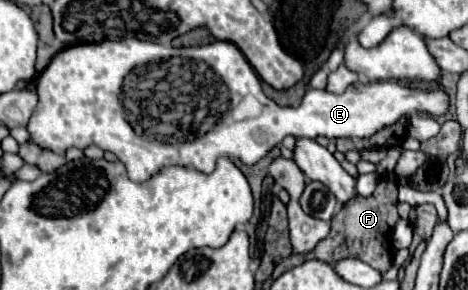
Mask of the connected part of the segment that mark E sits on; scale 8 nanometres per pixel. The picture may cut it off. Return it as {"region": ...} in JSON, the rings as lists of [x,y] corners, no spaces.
{"region":[[[137,38],[67,46],[53,56],[51,64],[39,76],[37,96],[37,110],[27,124],[31,144],[55,154],[65,154],[69,148],[85,150],[87,146],[99,146],[105,152],[113,152],[127,166],[133,182],[147,182],[165,166],[191,166],[203,174],[211,174],[221,156],[239,158],[243,164],[257,164],[289,134],[295,138],[369,138],[411,112],[435,116],[445,114],[449,108],[449,98],[441,90],[413,90],[399,82],[355,82],[343,94],[309,90],[297,108],[279,106],[263,94],[259,76],[243,52],[233,42],[223,40],[193,48],[165,48]]]}

